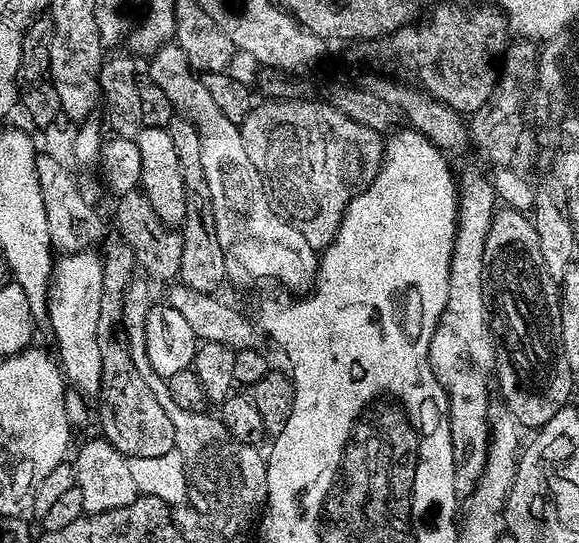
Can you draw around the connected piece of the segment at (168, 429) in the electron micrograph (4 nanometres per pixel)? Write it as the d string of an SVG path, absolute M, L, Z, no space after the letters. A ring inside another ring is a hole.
M106 343L101 354L101 432L100 435L109 441L115 450L128 458L159 458L159 454L167 454L177 447L175 442L175 426L171 426L171 418L167 418L167 410L159 406L155 394L147 390L147 382L139 378L139 370L131 362L128 351L124 347Z

